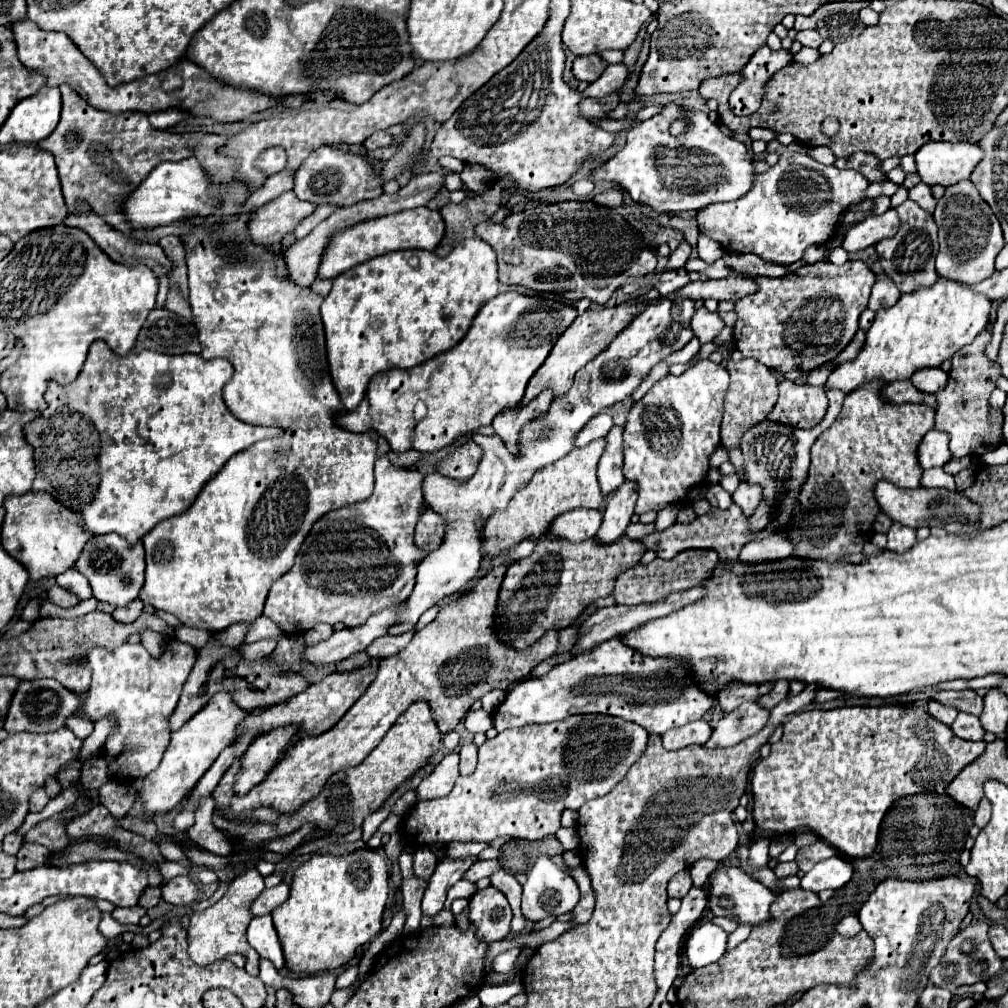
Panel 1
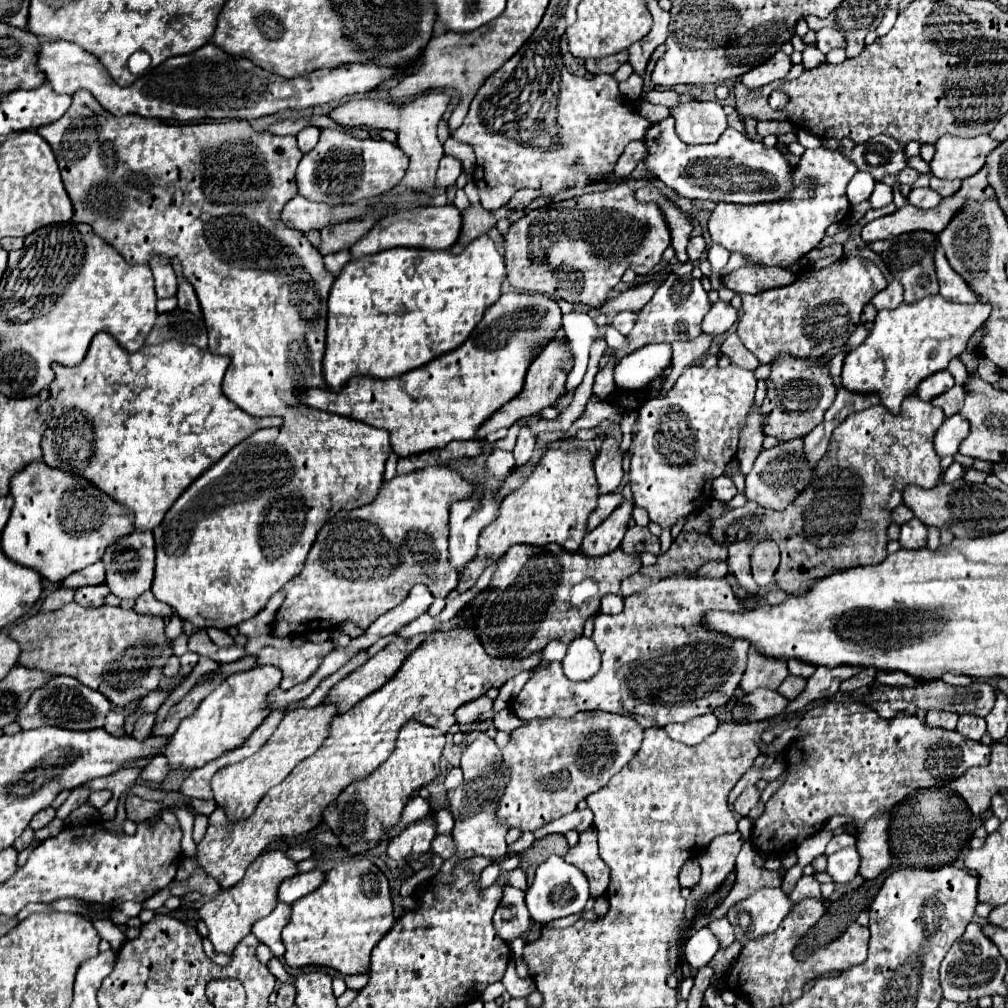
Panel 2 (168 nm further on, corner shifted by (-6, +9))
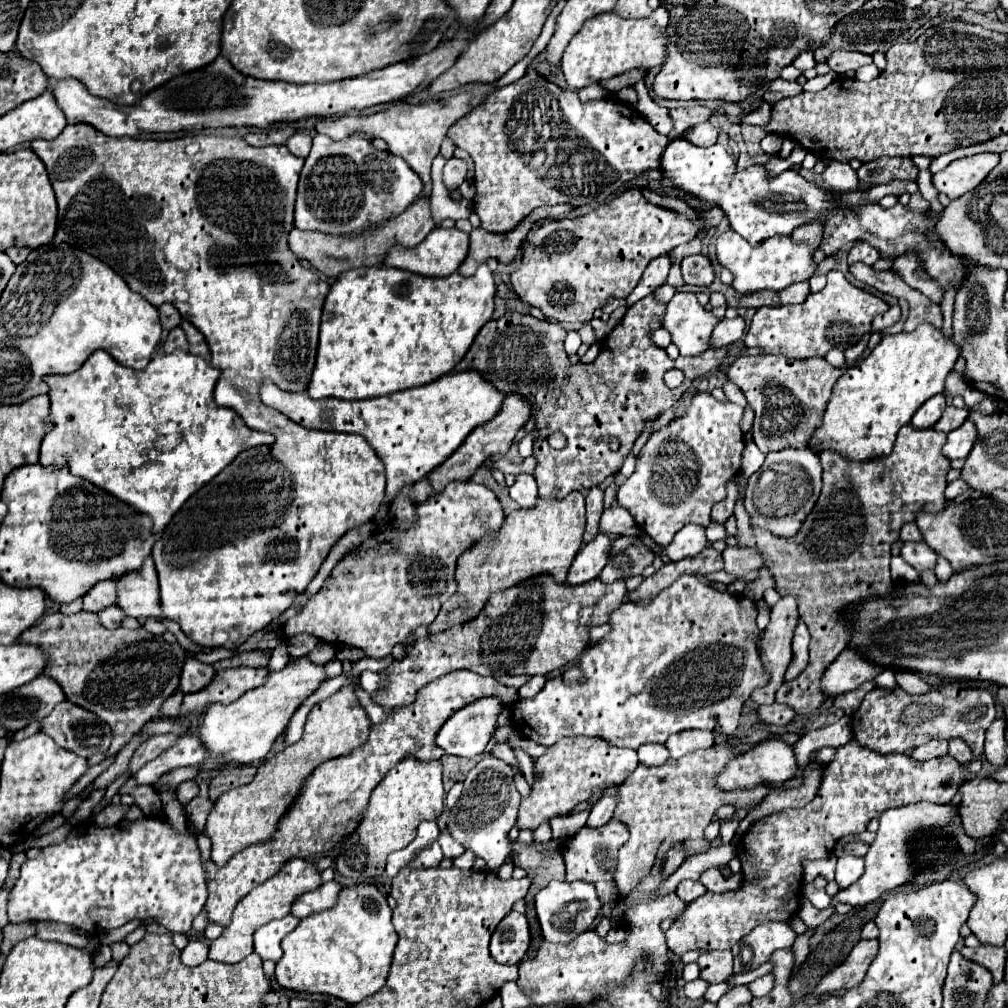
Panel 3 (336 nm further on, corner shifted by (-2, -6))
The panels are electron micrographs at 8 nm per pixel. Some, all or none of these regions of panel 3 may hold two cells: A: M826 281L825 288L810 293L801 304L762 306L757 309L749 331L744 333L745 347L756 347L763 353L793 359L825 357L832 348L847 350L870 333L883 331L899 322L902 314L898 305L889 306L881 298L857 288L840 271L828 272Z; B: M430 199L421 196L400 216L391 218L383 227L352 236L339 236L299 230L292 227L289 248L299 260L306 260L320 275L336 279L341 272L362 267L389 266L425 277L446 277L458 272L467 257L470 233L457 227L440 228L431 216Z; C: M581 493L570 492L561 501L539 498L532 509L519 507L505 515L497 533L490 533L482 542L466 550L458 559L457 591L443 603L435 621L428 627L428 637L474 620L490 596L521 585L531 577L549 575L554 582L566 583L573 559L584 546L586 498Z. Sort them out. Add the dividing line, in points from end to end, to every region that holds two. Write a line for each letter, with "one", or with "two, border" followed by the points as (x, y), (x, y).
A: two, border (890, 307), (879, 313), (872, 320), (871, 329), (873, 331)
B: two, border (436, 227), (413, 247), (403, 247), (396, 244), (387, 253), (383, 260), (384, 264)
C: one

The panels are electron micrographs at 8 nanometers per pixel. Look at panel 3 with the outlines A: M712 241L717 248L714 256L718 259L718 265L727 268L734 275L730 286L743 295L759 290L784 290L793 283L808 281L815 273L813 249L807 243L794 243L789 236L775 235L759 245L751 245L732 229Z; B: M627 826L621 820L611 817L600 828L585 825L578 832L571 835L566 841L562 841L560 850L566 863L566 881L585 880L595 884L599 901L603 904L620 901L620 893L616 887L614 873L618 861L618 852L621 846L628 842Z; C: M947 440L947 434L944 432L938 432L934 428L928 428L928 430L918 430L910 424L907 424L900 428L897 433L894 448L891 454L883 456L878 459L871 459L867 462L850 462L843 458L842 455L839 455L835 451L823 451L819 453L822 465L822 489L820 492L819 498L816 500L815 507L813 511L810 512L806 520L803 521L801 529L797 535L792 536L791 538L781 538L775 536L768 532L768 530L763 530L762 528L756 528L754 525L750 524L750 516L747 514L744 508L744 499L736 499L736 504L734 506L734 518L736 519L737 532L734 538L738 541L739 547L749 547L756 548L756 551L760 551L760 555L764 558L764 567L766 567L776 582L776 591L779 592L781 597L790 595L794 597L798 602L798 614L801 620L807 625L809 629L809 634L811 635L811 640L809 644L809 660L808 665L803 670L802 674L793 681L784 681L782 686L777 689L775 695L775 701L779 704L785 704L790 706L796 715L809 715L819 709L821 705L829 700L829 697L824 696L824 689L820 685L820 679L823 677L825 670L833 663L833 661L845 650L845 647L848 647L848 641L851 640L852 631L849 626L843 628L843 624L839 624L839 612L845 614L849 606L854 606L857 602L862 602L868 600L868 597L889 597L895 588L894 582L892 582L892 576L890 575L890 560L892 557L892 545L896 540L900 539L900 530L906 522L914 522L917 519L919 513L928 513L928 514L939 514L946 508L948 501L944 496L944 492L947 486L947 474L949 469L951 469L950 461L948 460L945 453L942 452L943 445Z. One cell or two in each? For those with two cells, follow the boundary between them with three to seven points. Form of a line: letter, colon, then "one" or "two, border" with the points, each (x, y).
A: one
B: one
C: one

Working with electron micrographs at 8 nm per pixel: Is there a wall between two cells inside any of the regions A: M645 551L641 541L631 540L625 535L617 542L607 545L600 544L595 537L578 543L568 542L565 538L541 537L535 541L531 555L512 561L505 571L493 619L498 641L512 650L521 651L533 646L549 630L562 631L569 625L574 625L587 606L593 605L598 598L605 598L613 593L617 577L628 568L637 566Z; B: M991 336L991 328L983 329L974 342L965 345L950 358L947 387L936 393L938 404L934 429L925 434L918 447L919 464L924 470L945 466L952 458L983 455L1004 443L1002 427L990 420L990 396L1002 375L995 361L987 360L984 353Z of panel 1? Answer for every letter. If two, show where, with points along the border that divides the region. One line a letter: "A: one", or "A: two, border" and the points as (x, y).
A: one
B: two, border (934, 429), (945, 431), (949, 435), (948, 448), (952, 457)

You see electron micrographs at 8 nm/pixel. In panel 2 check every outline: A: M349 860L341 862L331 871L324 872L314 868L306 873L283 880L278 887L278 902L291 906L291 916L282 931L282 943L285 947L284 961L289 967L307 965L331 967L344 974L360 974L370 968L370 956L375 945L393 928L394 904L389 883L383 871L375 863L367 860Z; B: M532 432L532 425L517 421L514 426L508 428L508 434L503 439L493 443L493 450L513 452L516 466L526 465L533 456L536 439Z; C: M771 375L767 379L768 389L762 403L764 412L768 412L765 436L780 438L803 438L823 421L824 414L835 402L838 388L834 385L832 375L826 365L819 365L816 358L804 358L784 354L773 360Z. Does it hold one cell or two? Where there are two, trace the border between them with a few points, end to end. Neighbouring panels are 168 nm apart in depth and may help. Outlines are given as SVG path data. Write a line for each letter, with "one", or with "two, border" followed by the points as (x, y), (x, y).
A: two, border (324, 872), (323, 879), (317, 887), (289, 905)
B: two, border (514, 426), (517, 430), (517, 436), (512, 448), (513, 451)
C: one

